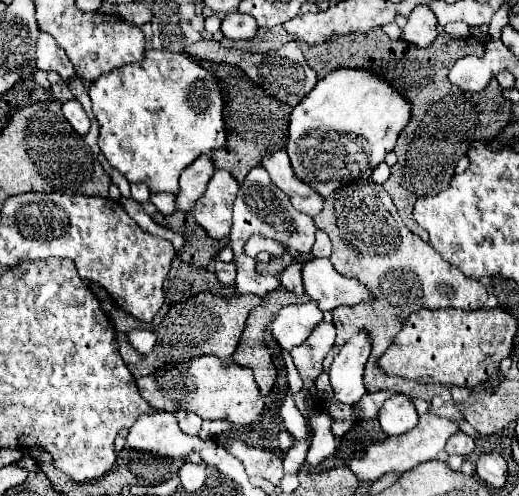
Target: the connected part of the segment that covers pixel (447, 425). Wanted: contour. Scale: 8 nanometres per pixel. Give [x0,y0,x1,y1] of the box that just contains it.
[349,414,461,480]

